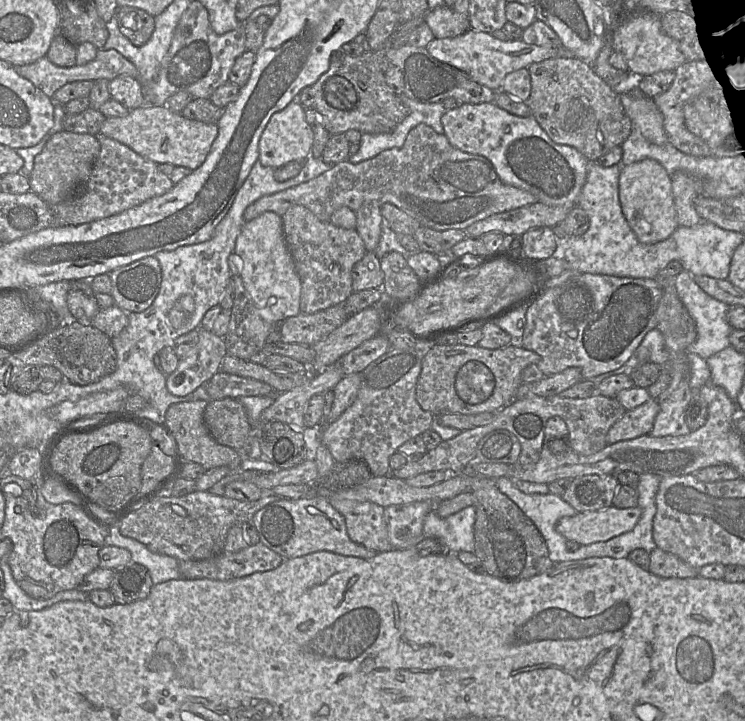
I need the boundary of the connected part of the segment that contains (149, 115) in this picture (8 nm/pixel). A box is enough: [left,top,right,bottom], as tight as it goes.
[100,105,218,170]

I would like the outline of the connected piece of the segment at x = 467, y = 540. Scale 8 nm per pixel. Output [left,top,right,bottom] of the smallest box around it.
[424,505,475,554]

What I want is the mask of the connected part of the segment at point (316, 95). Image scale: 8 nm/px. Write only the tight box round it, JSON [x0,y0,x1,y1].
[297,17,424,134]

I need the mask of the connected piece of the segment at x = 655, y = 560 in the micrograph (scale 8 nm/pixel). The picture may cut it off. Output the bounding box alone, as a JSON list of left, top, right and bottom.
[647,547,698,578]

